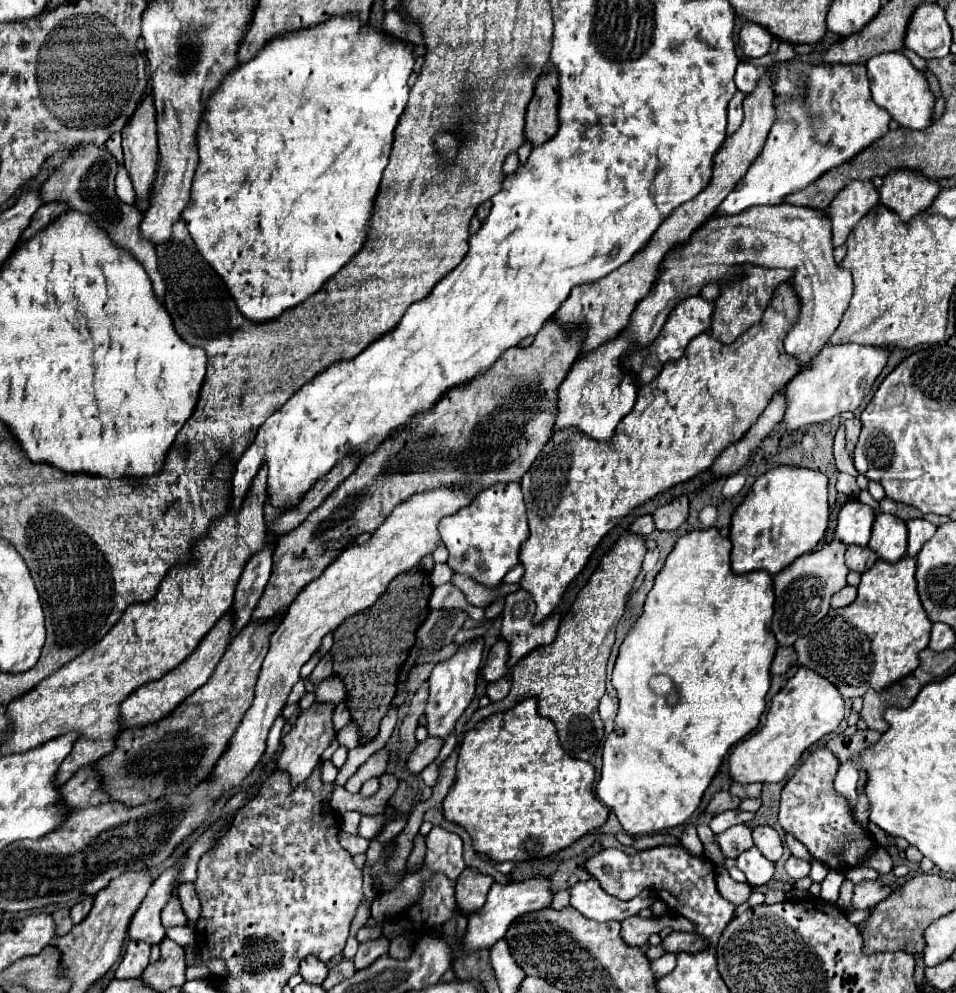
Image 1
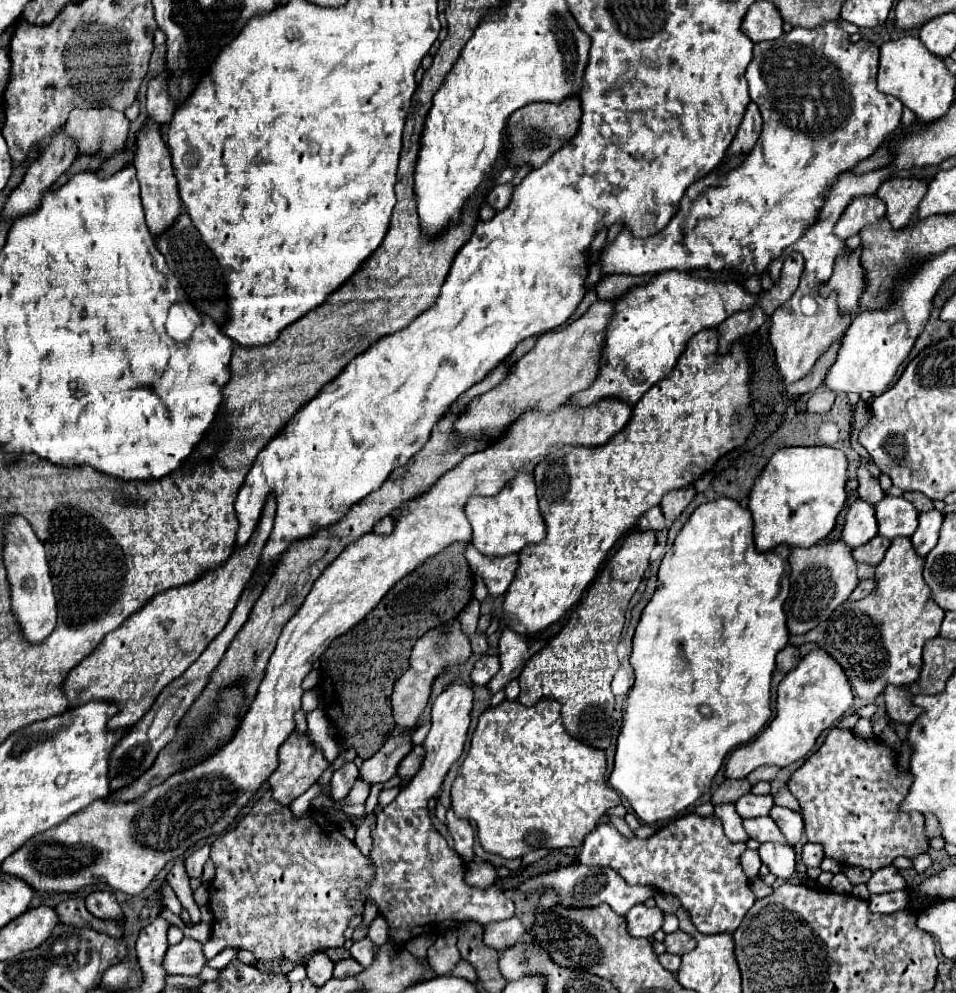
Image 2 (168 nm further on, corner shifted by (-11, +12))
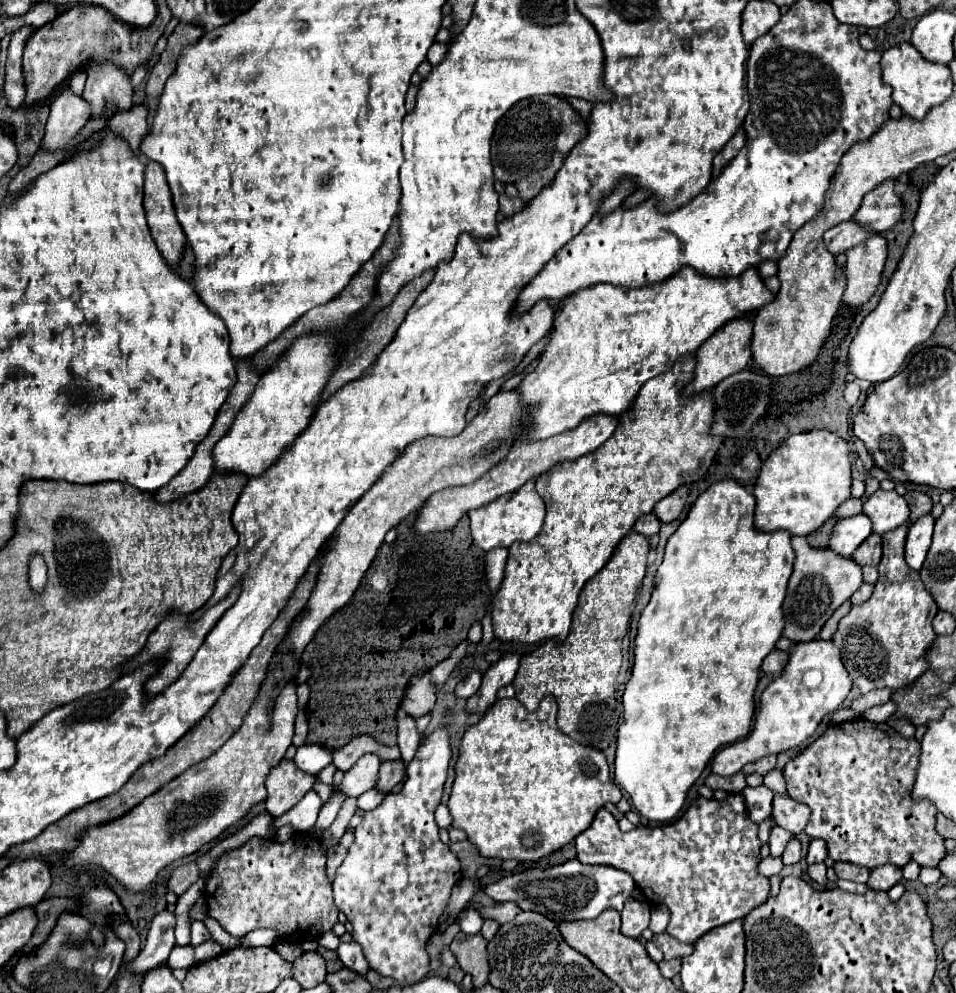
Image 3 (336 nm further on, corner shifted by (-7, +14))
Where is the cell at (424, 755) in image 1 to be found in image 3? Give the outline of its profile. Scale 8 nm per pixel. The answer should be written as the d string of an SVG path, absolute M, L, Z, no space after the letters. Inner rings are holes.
M399 760L399 762L383 762L381 768L379 768L379 778L377 778L375 788L379 792L383 792L383 794L389 794L391 788L403 780L403 776L405 776L403 760Z

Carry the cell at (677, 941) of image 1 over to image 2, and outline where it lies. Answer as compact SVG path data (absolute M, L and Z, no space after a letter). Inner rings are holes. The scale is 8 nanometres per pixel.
M675 930L665 936L665 946L667 946L667 952L671 952L671 954L691 952L695 948L695 944L697 944L695 938L683 930Z

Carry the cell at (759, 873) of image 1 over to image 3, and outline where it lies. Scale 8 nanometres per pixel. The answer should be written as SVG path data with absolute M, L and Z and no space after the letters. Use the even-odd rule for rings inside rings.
M775 826L775 828L771 830L771 838L769 838L771 856L781 856L783 850L785 850L785 846L787 846L787 842L789 842L791 838L795 838L793 832L789 832L789 830L781 828L781 826Z

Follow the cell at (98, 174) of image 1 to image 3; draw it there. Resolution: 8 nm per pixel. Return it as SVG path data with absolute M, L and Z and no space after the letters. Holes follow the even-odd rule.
M91 62L87 68L85 100L89 100L93 116L101 114L101 108L113 100L119 110L129 110L133 106L133 86L131 76L111 62Z

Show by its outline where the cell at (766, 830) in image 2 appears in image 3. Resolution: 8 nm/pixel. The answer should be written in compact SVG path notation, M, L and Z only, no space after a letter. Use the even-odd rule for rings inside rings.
M797 838L790 840L781 857L784 865L791 865L795 864L795 862L799 862L799 860L801 860L801 842L799 842Z

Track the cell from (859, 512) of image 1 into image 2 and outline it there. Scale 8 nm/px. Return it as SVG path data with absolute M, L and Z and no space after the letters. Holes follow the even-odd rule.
M857 498L847 512L847 520L843 526L841 540L857 548L861 544L867 544L873 536L877 536L877 518L875 518L875 506Z

